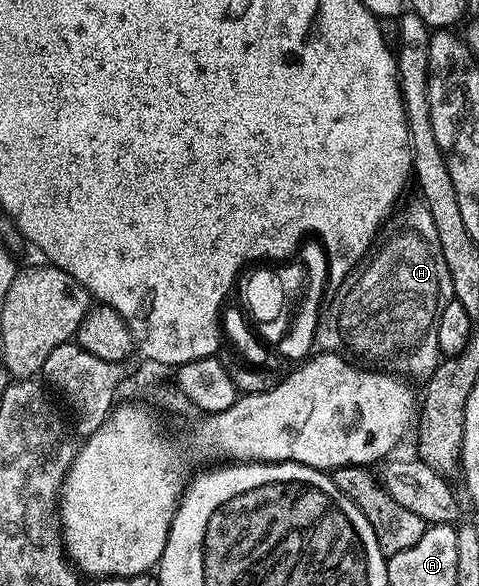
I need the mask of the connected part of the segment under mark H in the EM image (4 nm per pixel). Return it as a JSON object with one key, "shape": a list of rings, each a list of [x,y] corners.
{"shape":[[[414,200],[409,202],[403,210],[400,208],[394,214],[393,220],[382,230],[381,236],[374,242],[373,248],[368,252],[362,264],[356,267],[343,280],[342,285],[334,290],[335,294],[332,295],[331,302],[324,307],[323,314],[320,315],[319,322],[315,325],[316,346],[314,348],[320,353],[336,353],[338,357],[345,357],[352,362],[362,363],[364,366],[374,367],[380,371],[402,375],[407,379],[416,377],[419,383],[423,383],[433,375],[433,371],[438,367],[441,360],[439,344],[437,343],[437,323],[441,319],[441,311],[445,311],[445,307],[449,307],[455,292],[453,291],[453,279],[449,279],[449,267],[445,267],[445,255],[441,255],[441,239],[437,239],[437,227],[433,227],[433,215],[429,215],[429,207],[424,205],[422,200]]]}

